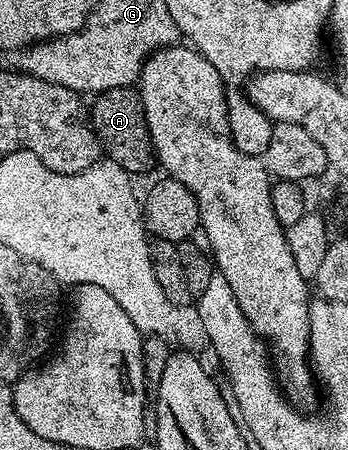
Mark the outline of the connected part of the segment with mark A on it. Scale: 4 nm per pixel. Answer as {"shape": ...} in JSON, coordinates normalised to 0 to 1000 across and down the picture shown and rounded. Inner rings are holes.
{"shape":[[[391,196],[322,198],[305,207],[276,209],[270,233],[261,233],[261,276],[267,298],[287,313],[299,347],[342,362],[374,389],[417,384],[443,373],[445,342],[422,264],[411,247],[405,209]]]}

